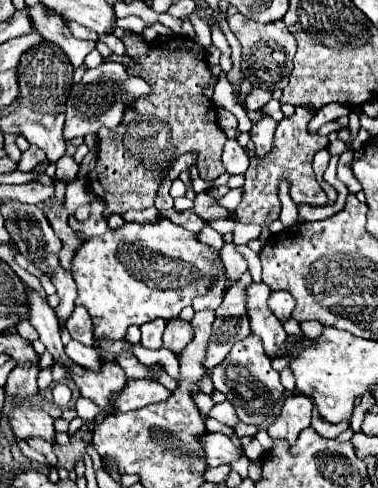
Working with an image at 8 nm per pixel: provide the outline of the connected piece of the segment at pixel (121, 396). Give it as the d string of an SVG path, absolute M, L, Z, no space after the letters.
M126 379L126 387L114 395L114 411L128 413L150 403L160 403L170 397L170 391L154 379Z

